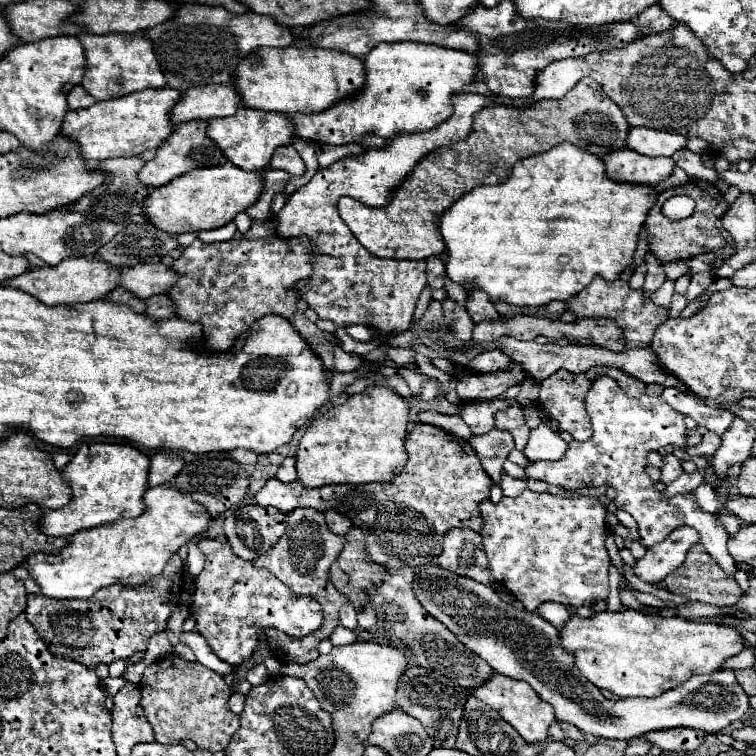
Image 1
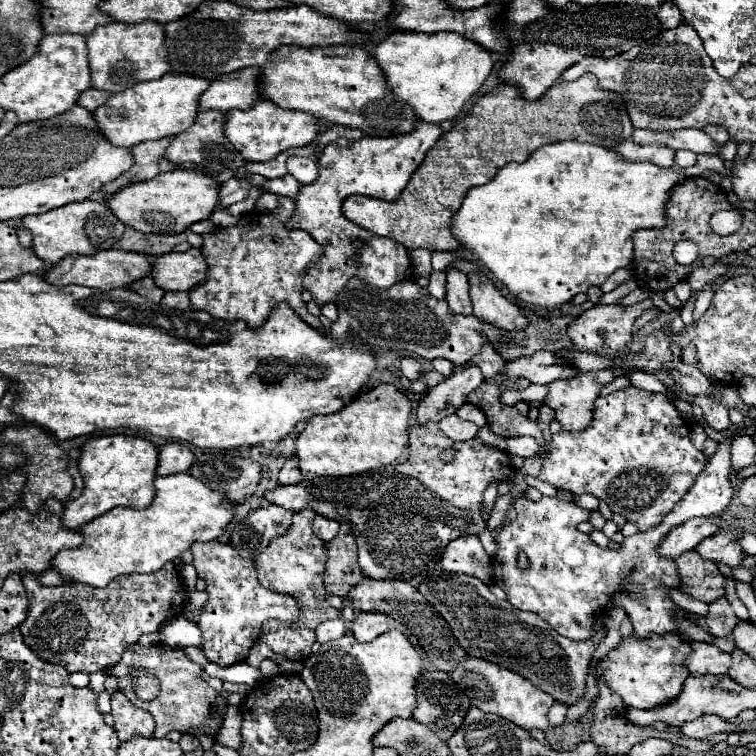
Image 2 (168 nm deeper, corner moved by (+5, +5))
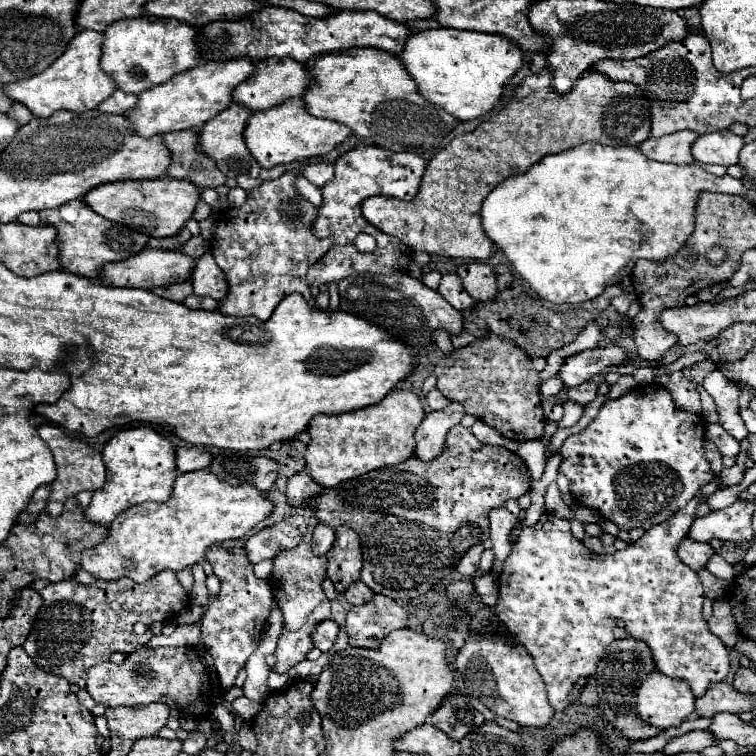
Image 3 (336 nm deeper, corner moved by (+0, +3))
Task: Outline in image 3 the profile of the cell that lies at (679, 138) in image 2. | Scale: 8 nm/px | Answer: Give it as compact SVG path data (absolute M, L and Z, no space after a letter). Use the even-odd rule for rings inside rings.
M730 129L708 133L698 137L698 141L692 147L692 155L700 163L714 163L714 165L736 165L738 153L744 147L744 137L734 135Z

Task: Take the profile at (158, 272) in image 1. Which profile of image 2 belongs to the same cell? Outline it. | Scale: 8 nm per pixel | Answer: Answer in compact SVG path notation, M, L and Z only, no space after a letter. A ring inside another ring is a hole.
M193 247L185 253L165 253L151 267L155 285L165 291L189 291L205 279L205 273L205 259Z

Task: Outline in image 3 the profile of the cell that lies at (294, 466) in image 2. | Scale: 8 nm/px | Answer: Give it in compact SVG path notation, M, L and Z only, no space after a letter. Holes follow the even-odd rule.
M298 473L290 477L286 487L286 497L292 507L308 507L308 501L318 493L322 493L322 485L318 485L306 473Z

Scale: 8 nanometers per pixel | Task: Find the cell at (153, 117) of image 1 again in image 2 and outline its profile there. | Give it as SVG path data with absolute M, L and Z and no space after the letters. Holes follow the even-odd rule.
M167 73L165 77L149 83L137 83L123 93L111 95L105 105L93 111L93 119L99 125L99 131L113 147L135 147L143 141L173 137L191 127L193 119L199 113L199 97L207 89L209 81L193 75L175 75Z

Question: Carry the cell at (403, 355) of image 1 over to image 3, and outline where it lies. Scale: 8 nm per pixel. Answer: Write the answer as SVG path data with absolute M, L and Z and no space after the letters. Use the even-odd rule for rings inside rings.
M486 335L462 349L454 349L450 357L444 357L436 365L436 379L438 379L436 389L442 391L444 397L448 397L450 401L462 403L466 413L488 423L492 429L500 431L504 437L512 441L530 441L530 439L542 437L546 419L544 419L544 411L540 405L542 403L540 401L540 377L538 377L538 371L532 367L532 359L526 353L522 353L520 347L512 343L510 339L498 337L498 335Z

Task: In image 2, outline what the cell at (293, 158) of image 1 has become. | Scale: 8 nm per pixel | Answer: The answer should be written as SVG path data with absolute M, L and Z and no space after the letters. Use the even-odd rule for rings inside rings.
M289 157L287 173L293 175L299 183L313 183L317 179L317 161L307 157Z

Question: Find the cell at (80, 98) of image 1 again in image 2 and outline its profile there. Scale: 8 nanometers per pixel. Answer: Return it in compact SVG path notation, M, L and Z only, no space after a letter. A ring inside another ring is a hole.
M93 87L81 91L81 97L77 99L77 105L85 107L87 111L95 111L99 105L103 105L107 99L111 97L111 93L105 93L105 91L97 91Z

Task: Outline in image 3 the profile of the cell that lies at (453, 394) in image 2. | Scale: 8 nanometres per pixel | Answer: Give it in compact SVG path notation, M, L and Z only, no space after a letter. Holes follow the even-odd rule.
M458 403L448 405L442 411L432 411L416 429L416 457L422 461L432 461L444 451L446 433L460 423L466 415L464 407Z

